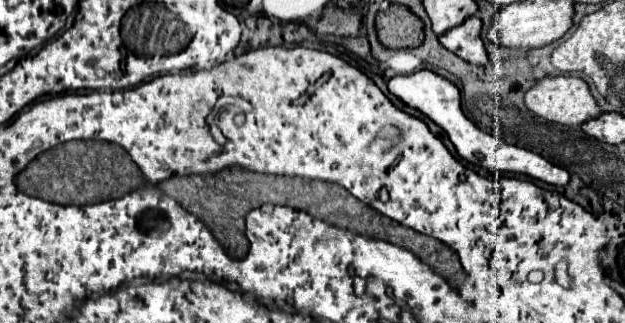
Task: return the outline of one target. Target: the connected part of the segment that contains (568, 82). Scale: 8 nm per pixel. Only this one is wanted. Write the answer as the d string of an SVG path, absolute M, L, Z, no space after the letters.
M546 76L542 80L538 80L524 96L526 106L540 118L550 120L550 122L558 122L564 126L572 126L578 128L582 126L586 120L598 118L602 114L602 108L598 106L598 102L594 100L588 84L582 78L574 78L574 76Z

